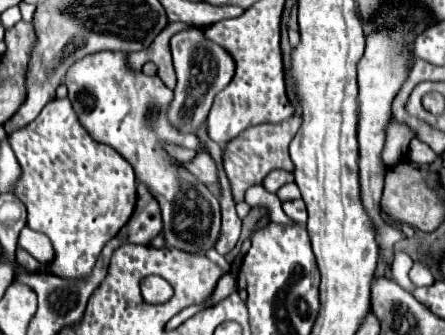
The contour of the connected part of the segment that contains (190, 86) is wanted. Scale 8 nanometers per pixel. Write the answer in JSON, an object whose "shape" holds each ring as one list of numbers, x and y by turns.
{"shape":[[183,29,171,37,171,53,173,53,173,65,177,71,177,87,175,87,175,99,169,107,169,121,185,131,193,133,197,125,201,125,211,109,211,103,215,95,229,85,229,81,235,75,235,61,233,57,213,41,207,41,203,37,203,29]]}

